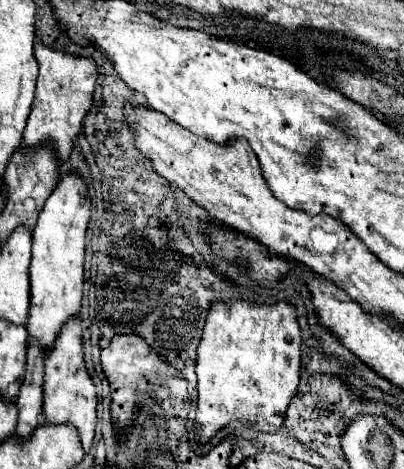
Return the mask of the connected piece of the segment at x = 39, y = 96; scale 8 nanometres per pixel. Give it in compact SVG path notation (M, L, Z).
M36 39L34 43L34 55L40 65L40 75L36 83L36 97L32 103L32 113L24 129L22 145L36 147L42 141L46 141L52 147L56 147L56 153L60 155L60 159L68 159L70 149L76 141L76 135L82 129L82 119L92 107L92 93L94 93L94 83L98 77L96 61L90 57L78 57L66 51L46 47L40 39Z

